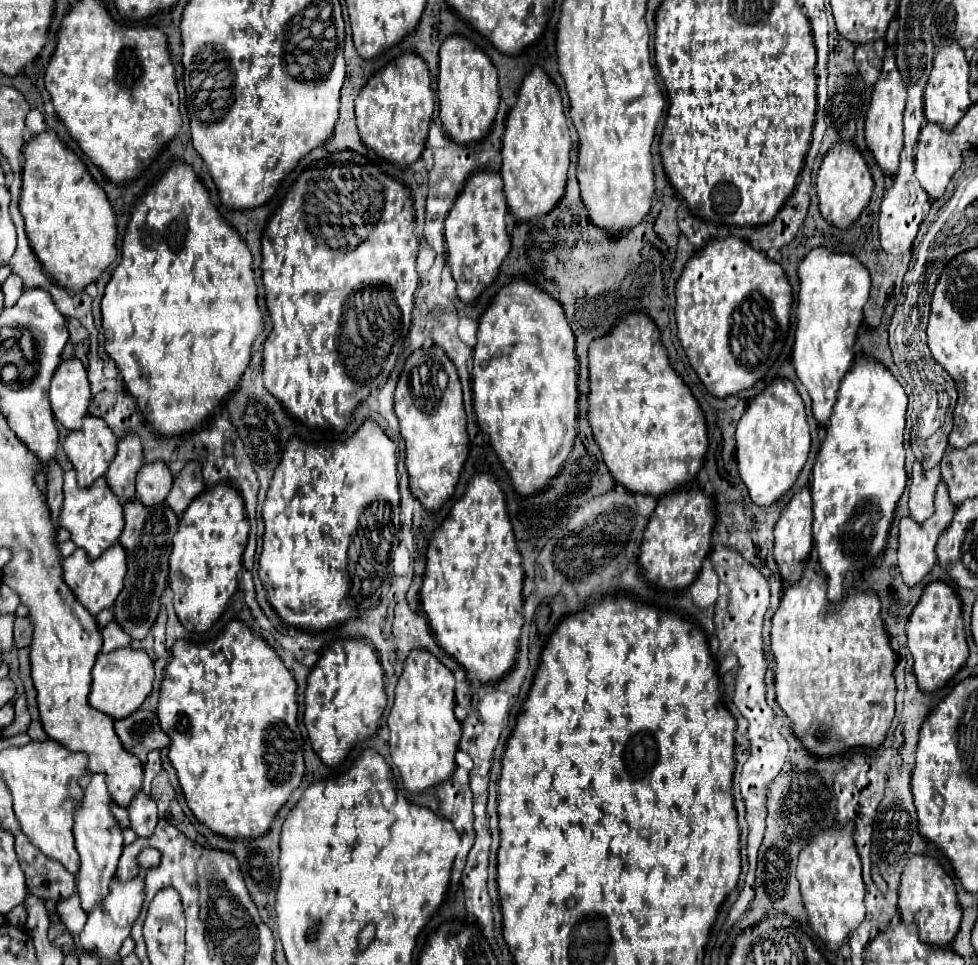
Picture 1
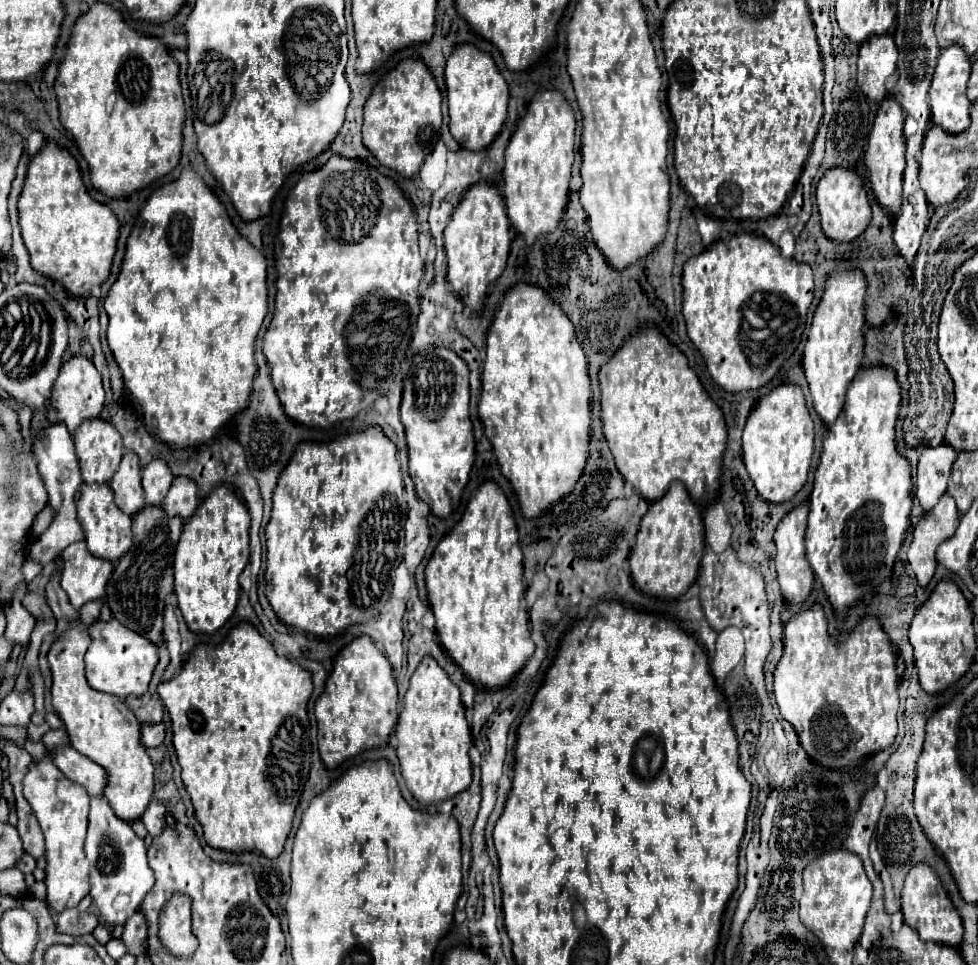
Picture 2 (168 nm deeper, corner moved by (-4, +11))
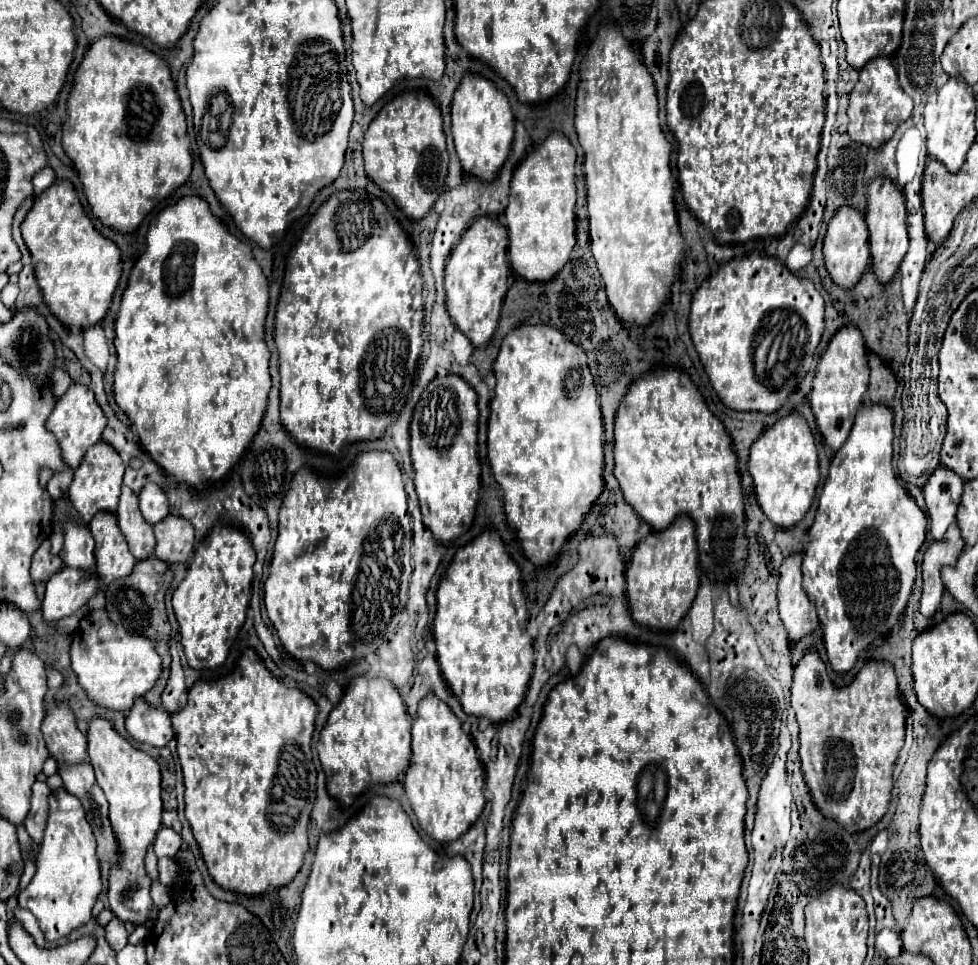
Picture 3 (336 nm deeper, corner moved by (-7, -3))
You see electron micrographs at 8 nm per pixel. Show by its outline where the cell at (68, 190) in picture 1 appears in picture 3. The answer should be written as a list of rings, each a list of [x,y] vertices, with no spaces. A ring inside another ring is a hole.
[[[57,179],[49,189],[37,195],[21,223],[21,233],[31,253],[45,303],[57,319],[75,329],[101,321],[121,277],[121,251],[111,239],[93,227],[73,185]]]

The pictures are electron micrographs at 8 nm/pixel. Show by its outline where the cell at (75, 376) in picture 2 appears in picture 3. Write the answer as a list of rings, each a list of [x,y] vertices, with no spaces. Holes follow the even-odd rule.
[[[73,383],[73,385],[65,391],[65,395],[57,401],[53,413],[51,413],[49,419],[47,419],[47,427],[49,427],[49,431],[57,437],[59,445],[61,445],[61,451],[63,451],[63,459],[75,469],[75,467],[81,463],[85,451],[87,451],[93,443],[97,443],[97,441],[101,439],[101,433],[103,433],[103,429],[107,427],[107,417],[105,417],[105,413],[101,411],[99,403],[95,401],[95,393],[93,393],[89,387],[85,387],[85,385]]]

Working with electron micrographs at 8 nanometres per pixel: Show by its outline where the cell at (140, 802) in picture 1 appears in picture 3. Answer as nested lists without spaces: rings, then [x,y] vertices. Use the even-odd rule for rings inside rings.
[[[161,827],[153,841],[153,849],[157,857],[175,857],[181,849],[181,835],[169,827]]]

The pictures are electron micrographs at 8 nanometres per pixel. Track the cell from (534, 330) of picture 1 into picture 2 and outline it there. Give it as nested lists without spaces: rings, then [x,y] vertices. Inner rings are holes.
[[[520,287],[520,289],[510,289],[500,305],[500,311],[496,315],[496,319],[490,325],[488,331],[488,343],[486,343],[486,365],[484,365],[484,373],[482,373],[482,399],[478,405],[478,413],[480,419],[484,423],[484,435],[490,439],[498,465],[502,469],[502,475],[510,481],[510,485],[514,487],[522,513],[524,517],[538,517],[542,515],[546,509],[550,509],[550,505],[558,503],[562,497],[566,497],[574,485],[578,483],[578,477],[582,477],[582,469],[586,465],[586,457],[588,457],[588,443],[590,443],[590,377],[588,377],[588,363],[584,357],[584,351],[580,347],[580,343],[576,341],[576,333],[574,333],[574,325],[570,323],[570,319],[566,317],[566,313],[558,307],[558,303],[554,303],[542,289],[538,287]]]

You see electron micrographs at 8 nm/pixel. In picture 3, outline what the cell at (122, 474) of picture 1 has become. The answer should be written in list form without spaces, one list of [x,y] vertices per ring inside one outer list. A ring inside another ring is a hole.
[[[121,487],[121,501],[117,507],[117,521],[127,537],[127,543],[131,547],[131,553],[135,559],[145,559],[155,549],[155,535],[153,525],[143,519],[139,511],[139,499],[129,487]]]

